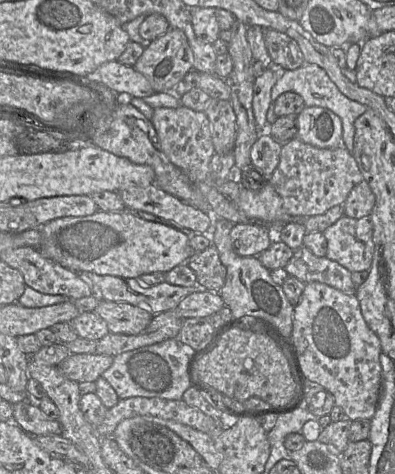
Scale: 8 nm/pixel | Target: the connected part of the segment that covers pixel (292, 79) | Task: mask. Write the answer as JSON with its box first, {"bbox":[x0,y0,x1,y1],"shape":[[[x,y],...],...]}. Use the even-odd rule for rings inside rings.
{"bbox":[267,64,368,153],"shape":[[[303,64],[294,70],[280,71],[277,80],[272,88],[271,101],[267,111],[268,126],[276,120],[275,102],[276,99],[284,92],[296,92],[304,100],[307,107],[323,107],[335,113],[342,122],[342,145],[352,153],[354,148],[355,120],[367,111],[368,107],[357,101],[347,98],[330,79],[324,69],[316,64]]]}

